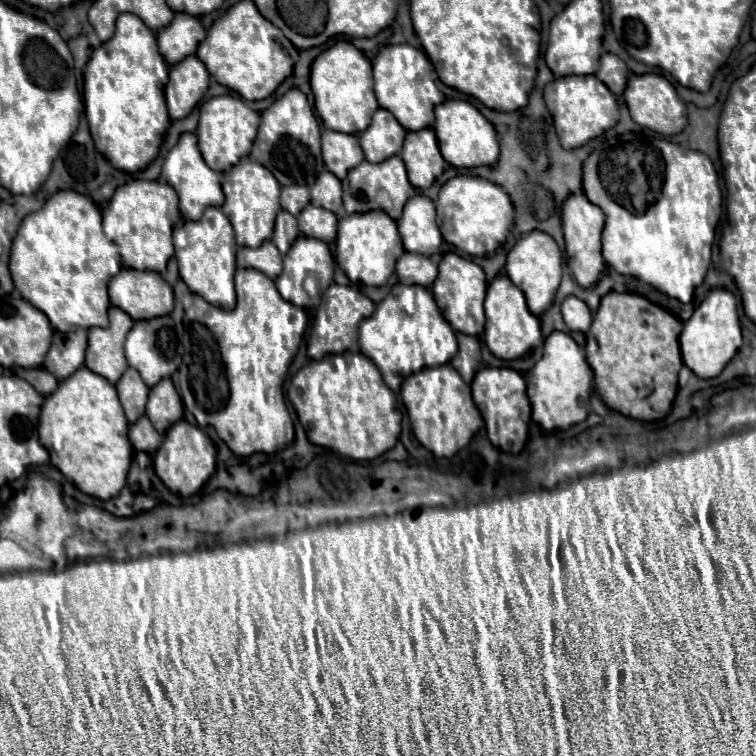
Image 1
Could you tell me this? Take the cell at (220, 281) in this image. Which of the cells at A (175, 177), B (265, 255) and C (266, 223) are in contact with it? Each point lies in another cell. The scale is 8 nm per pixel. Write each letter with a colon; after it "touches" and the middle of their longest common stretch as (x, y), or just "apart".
A: touches (203, 213)
B: touches (235, 257)
C: touches (230, 225)

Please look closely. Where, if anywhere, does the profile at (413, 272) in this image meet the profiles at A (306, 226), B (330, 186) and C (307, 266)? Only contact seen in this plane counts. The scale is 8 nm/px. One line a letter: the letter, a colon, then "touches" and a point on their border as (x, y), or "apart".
A: apart
B: apart
C: apart

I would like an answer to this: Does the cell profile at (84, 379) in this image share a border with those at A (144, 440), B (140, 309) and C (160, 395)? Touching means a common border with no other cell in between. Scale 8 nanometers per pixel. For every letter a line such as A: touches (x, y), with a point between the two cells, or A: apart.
A: touches (129, 439)
B: apart
C: apart

